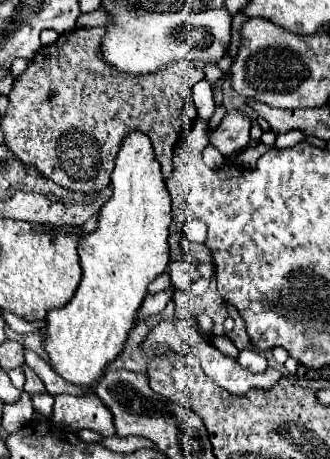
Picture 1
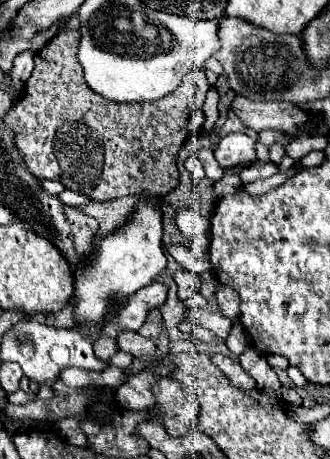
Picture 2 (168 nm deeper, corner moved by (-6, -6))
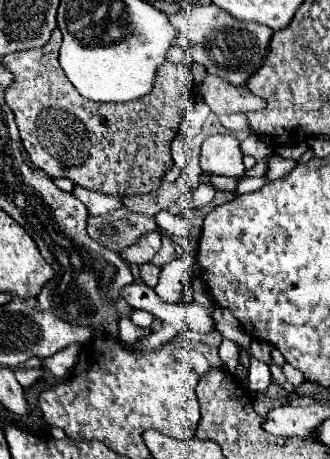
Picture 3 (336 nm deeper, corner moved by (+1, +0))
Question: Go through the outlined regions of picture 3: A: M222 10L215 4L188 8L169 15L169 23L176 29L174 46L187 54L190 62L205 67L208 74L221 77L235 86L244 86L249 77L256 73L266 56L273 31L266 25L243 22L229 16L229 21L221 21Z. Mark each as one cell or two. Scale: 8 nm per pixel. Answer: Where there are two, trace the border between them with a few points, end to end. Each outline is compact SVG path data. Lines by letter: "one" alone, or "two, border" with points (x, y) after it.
A: one

